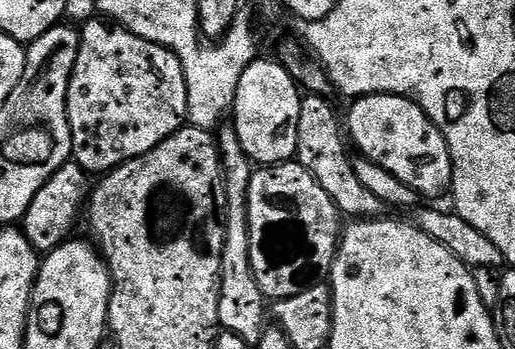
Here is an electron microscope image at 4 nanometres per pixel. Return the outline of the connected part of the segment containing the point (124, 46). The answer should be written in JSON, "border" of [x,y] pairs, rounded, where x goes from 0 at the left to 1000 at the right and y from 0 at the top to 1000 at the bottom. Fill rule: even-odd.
{"border":[[[206,52],[165,60],[155,80],[155,143],[136,215],[128,335],[140,384],[140,458],[169,499],[204,499],[266,447],[287,441],[365,344],[365,246],[350,166],[303,120],[287,120],[239,69]]]}

